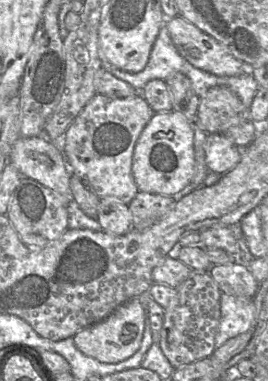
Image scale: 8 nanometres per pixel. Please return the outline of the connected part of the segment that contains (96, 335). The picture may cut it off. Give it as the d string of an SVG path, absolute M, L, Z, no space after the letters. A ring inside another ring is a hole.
M132 298L115 309L106 319L90 325L73 337L76 348L101 363L119 363L138 350L144 332L144 310L139 298Z

